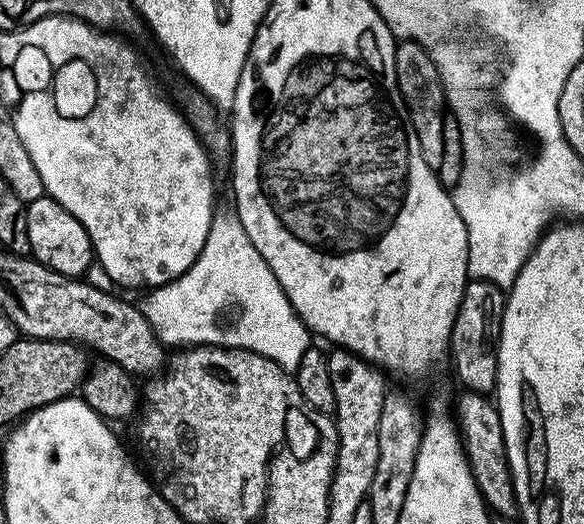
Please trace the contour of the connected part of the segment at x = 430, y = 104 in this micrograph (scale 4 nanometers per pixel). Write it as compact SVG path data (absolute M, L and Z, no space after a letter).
M398 41L394 54L396 55L396 83L406 104L408 115L412 119L416 139L420 139L420 151L424 155L424 163L438 170L440 159L444 155L444 119L448 115L442 76L436 63L432 63L428 51L420 43Z

